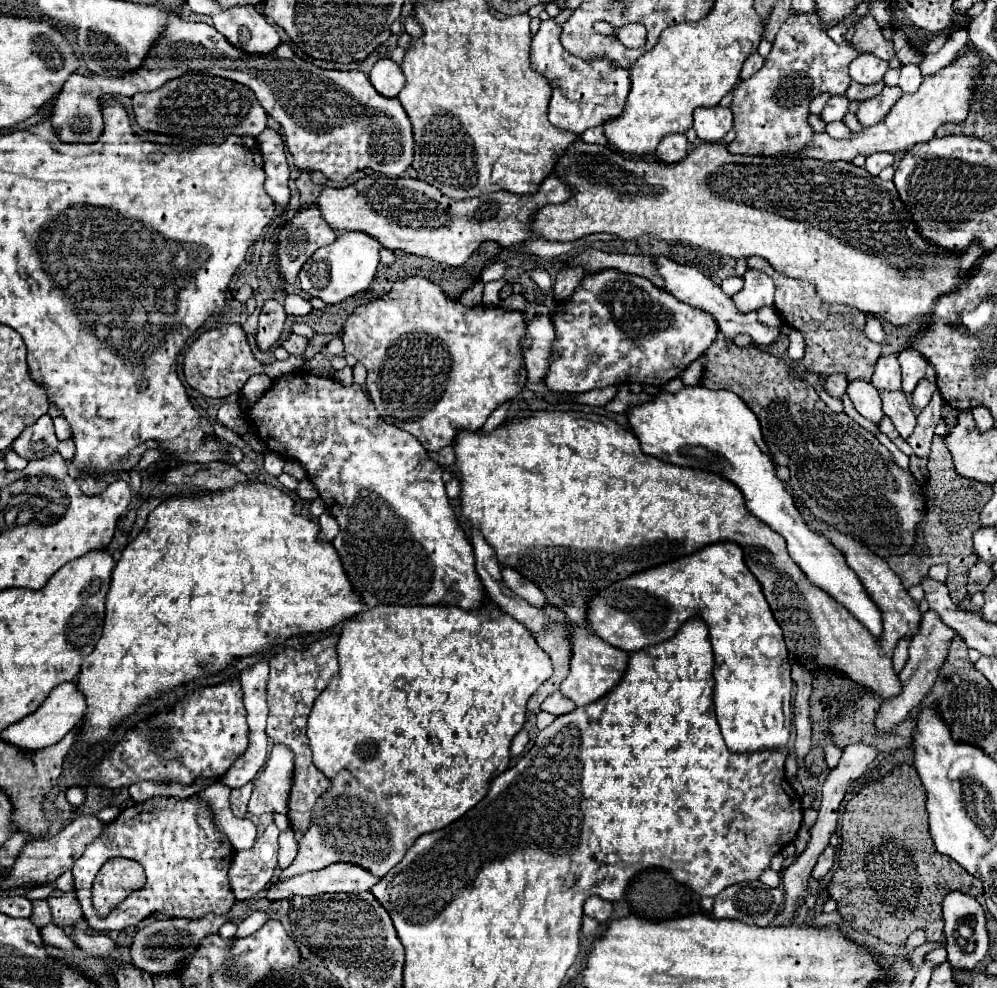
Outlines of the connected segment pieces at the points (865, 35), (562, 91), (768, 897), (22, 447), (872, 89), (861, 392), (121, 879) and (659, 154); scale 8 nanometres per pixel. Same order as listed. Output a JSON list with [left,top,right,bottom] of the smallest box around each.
[[852,14,894,60],[532,18,630,134],[712,880,784,926],[12,414,58,460],[844,82,884,102],[846,380,884,424],[94,858,146,916],[654,134,688,164]]

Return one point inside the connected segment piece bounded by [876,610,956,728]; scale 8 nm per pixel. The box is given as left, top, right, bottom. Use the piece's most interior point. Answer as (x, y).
(928, 649)

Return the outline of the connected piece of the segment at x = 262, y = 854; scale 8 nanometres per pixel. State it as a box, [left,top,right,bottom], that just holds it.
[230,828,278,899]

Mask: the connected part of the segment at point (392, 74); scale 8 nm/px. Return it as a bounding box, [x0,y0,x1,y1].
[370,58,404,98]

